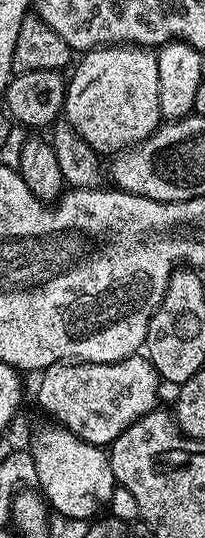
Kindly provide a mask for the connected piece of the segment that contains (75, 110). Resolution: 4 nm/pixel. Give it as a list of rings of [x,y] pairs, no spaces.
[[[109,45],[85,51],[75,64],[76,72],[67,82],[67,98],[62,104],[63,114],[69,125],[88,143],[93,152],[112,151],[124,153],[135,143],[143,141],[162,123],[158,101],[158,61],[151,50],[135,45]]]

